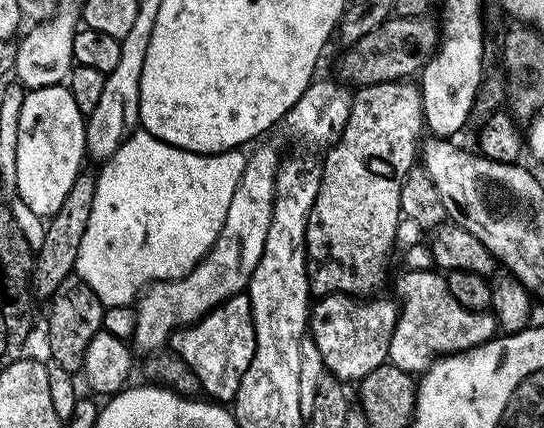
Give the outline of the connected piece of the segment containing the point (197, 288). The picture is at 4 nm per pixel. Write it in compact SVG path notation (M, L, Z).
M260 145L256 146L258 149L253 154L248 154L239 187L235 187L231 207L227 207L227 219L208 255L180 281L154 281L136 302L137 318L133 321L131 341L138 350L142 349L142 354L160 350L176 329L193 325L206 317L216 305L222 305L235 294L248 290L249 277L263 255L263 243L267 243L267 231L271 228L275 179L279 168L276 147Z

